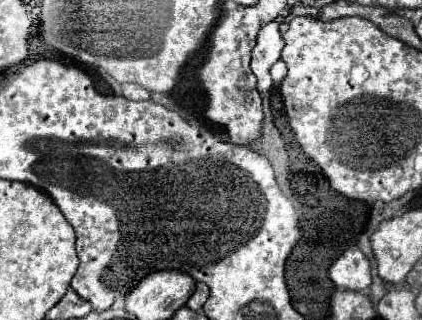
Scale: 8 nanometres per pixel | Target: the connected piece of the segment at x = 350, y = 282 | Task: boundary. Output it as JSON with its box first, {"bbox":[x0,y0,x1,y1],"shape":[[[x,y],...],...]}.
{"bbox":[329,246,371,292],"shape":[[[351,246],[331,264],[329,278],[337,288],[361,292],[371,286],[371,264],[357,246]]]}

